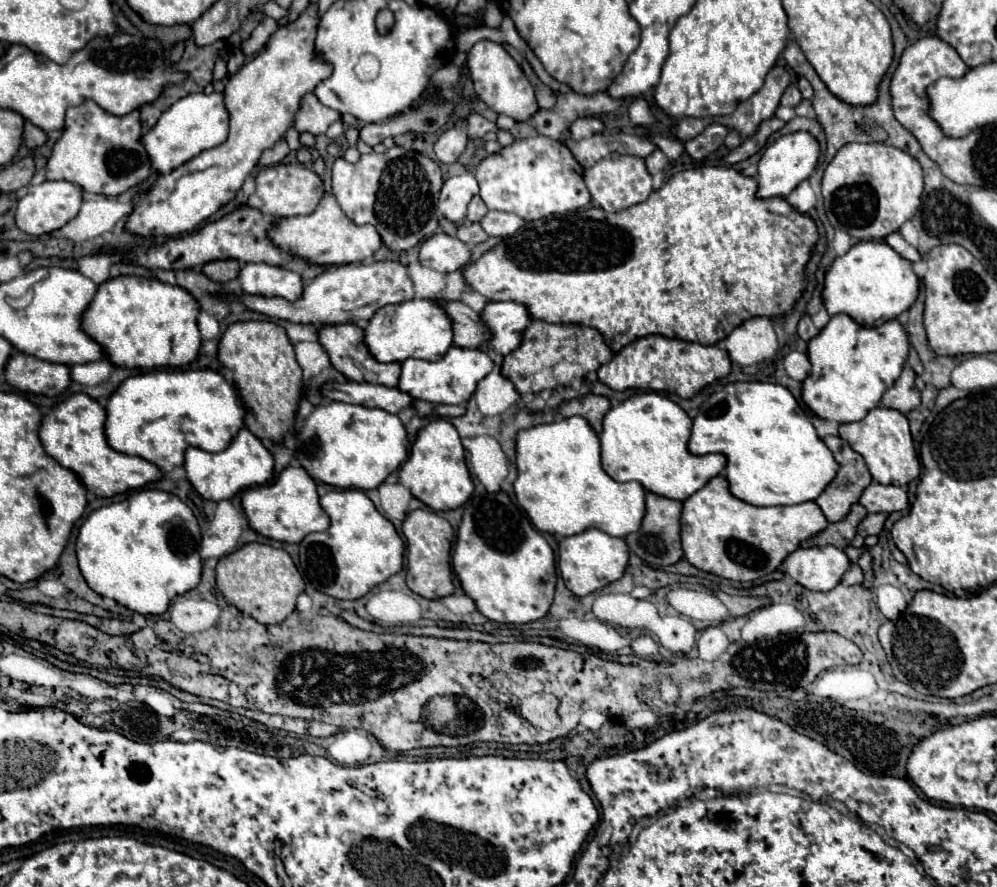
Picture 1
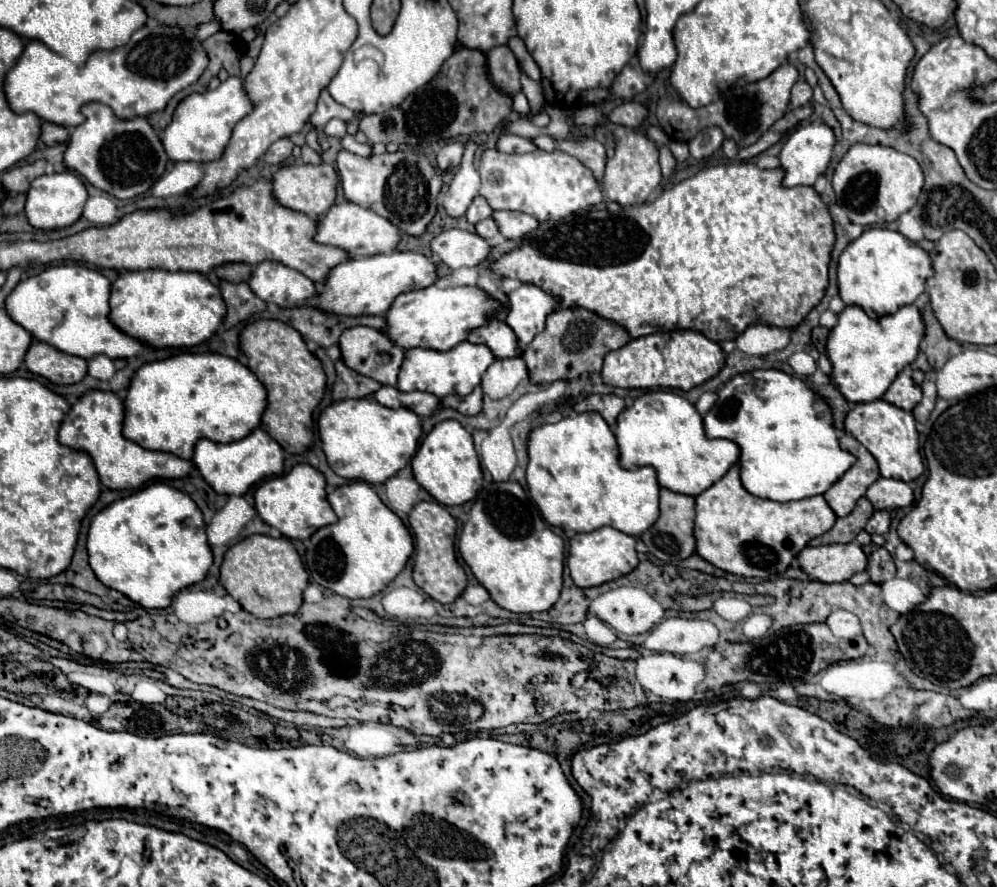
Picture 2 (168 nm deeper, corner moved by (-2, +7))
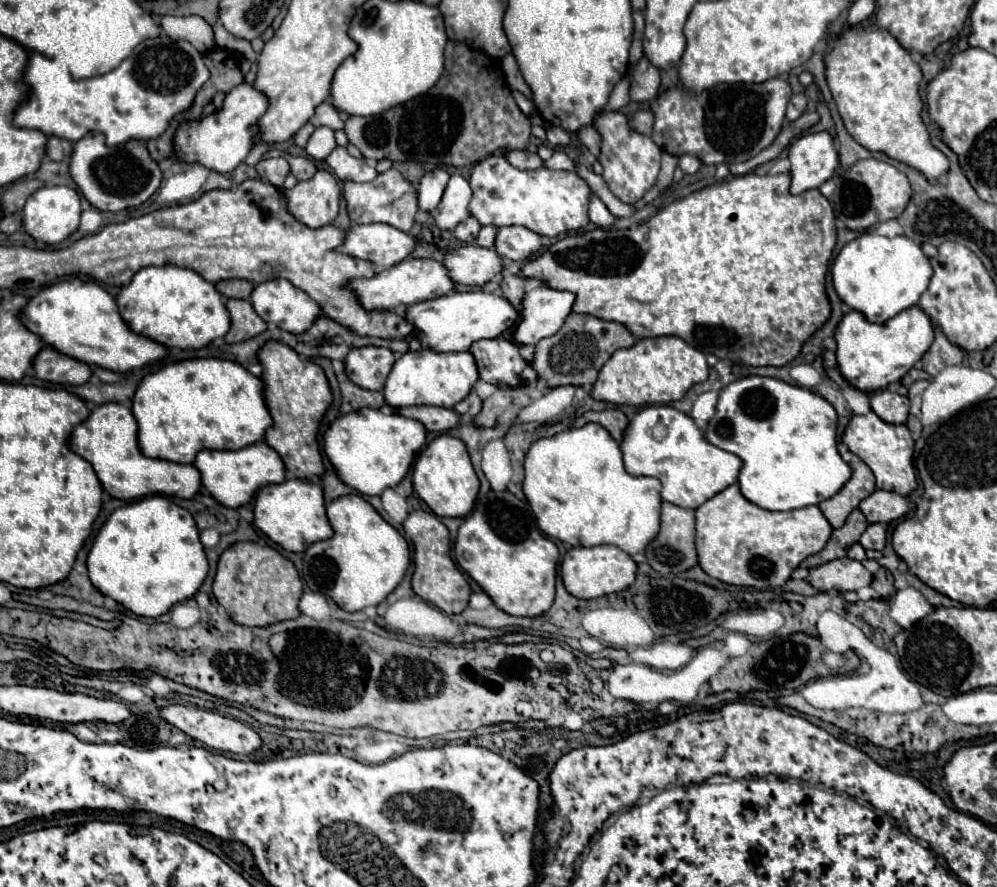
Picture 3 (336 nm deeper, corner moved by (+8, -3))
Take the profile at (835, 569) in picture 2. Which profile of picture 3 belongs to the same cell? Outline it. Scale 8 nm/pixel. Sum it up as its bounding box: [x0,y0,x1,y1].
[808,559,872,593]

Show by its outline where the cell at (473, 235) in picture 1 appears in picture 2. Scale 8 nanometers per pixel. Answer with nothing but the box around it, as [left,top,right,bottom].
[476,217,498,239]

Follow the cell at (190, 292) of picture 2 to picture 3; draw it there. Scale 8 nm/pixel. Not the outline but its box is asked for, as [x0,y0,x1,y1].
[116,265,230,349]

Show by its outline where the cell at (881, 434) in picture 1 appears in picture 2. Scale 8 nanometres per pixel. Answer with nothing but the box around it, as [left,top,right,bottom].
[844,399,924,481]

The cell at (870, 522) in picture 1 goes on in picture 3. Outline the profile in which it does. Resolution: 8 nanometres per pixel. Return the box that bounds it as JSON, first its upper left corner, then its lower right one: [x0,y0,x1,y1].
[860,523,886,551]

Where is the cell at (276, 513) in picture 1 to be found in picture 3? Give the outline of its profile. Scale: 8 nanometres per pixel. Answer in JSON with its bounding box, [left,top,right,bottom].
[254,479,332,553]

